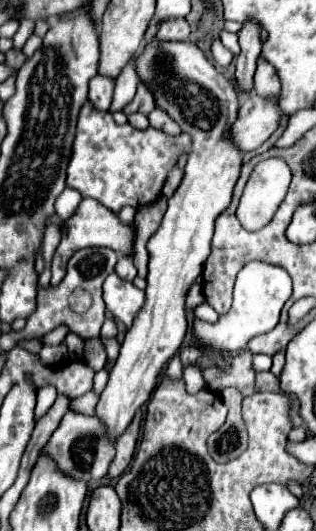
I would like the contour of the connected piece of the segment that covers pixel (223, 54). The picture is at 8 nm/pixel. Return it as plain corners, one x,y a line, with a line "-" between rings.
213,39
211,51
213,51
213,57
215,57
217,65
221,65
221,67
227,67
233,61
233,53
229,49
225,49
225,45
219,39

